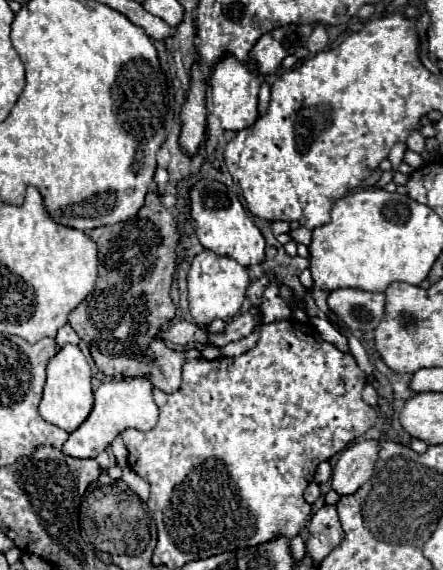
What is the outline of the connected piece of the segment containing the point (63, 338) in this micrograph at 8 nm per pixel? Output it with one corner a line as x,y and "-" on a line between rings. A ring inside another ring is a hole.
66,324
66,326
62,326
62,328
58,330
56,342
58,342
58,346
64,346
64,344
78,344
80,338
78,338
78,334
72,330
72,326

